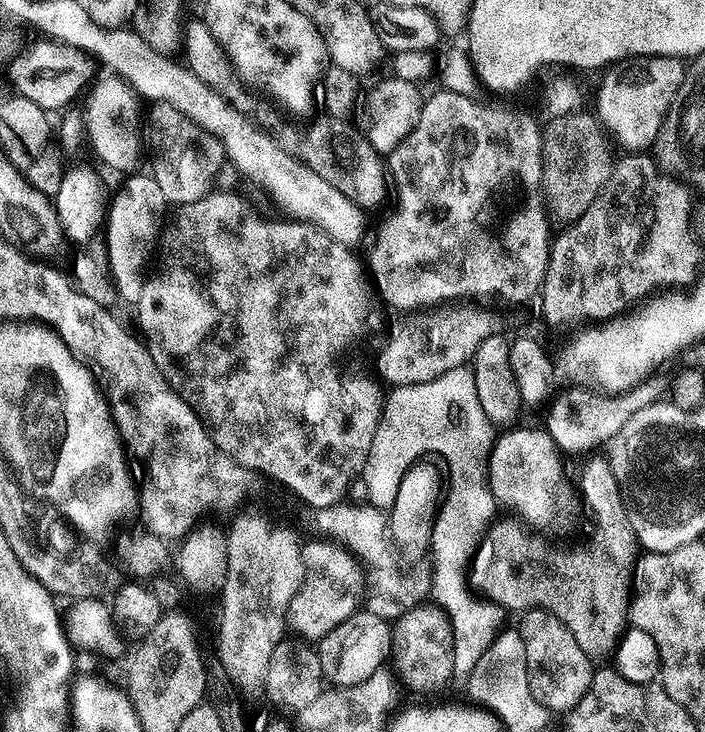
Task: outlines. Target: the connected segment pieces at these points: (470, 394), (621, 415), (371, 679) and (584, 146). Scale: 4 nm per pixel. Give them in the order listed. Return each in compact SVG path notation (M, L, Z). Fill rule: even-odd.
M479 367L462 370L460 374L454 374L453 377L446 378L442 382L434 382L421 388L404 388L401 391L378 438L378 446L374 450L374 460L370 466L366 485L367 499L376 507L378 514L392 517L401 504L401 497L404 496L403 485L408 472L412 472L412 468L415 468L420 456L424 456L424 452L448 452L448 456L452 456L452 461L456 463L456 472L460 472L460 484L456 484L456 504L452 504L450 514L446 514L439 521L438 531L431 545L430 561L435 595L450 605L456 615L458 640L462 645L462 676L465 681L474 678L477 668L499 645L500 640L523 633L526 619L524 613L513 607L507 607L505 603L501 603L501 600L496 599L490 604L476 602L478 594L476 594L474 566L476 566L476 554L478 554L480 542L486 532L494 532L506 518L502 501L497 497L495 485L490 479L490 469L497 445L497 436L490 426L490 418L486 418L486 404L482 394Z
M668 380L653 382L641 393L635 394L626 402L601 402L600 399L593 399L592 396L584 395L578 390L563 389L553 412L545 417L544 428L552 438L557 440L565 450L579 456L586 455L598 447L605 447L613 438L614 434L622 429L622 426L633 414L644 406L663 399Z
M357 615L319 653L333 692L360 692L377 683L392 667L392 629L383 620Z
M573 110L540 125L539 135L539 193L544 198L546 242L554 244L581 221L590 204L603 190L610 173L610 164L592 125L591 115Z

